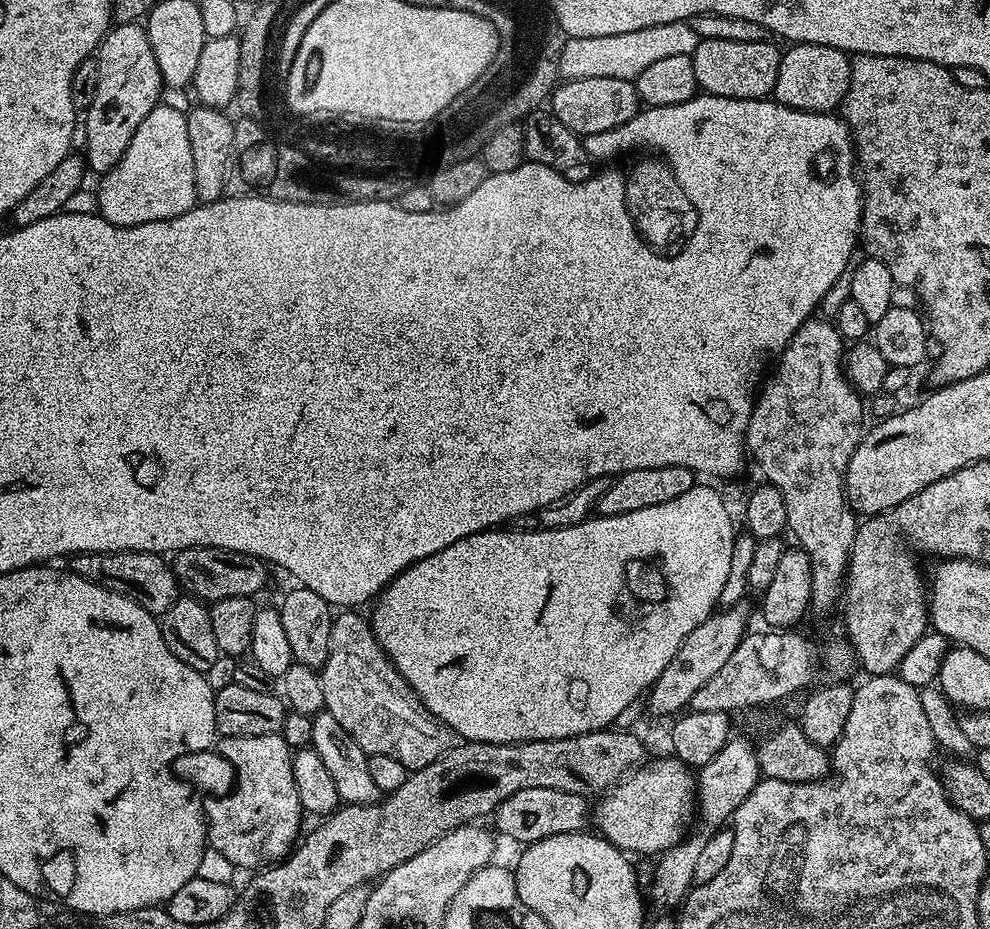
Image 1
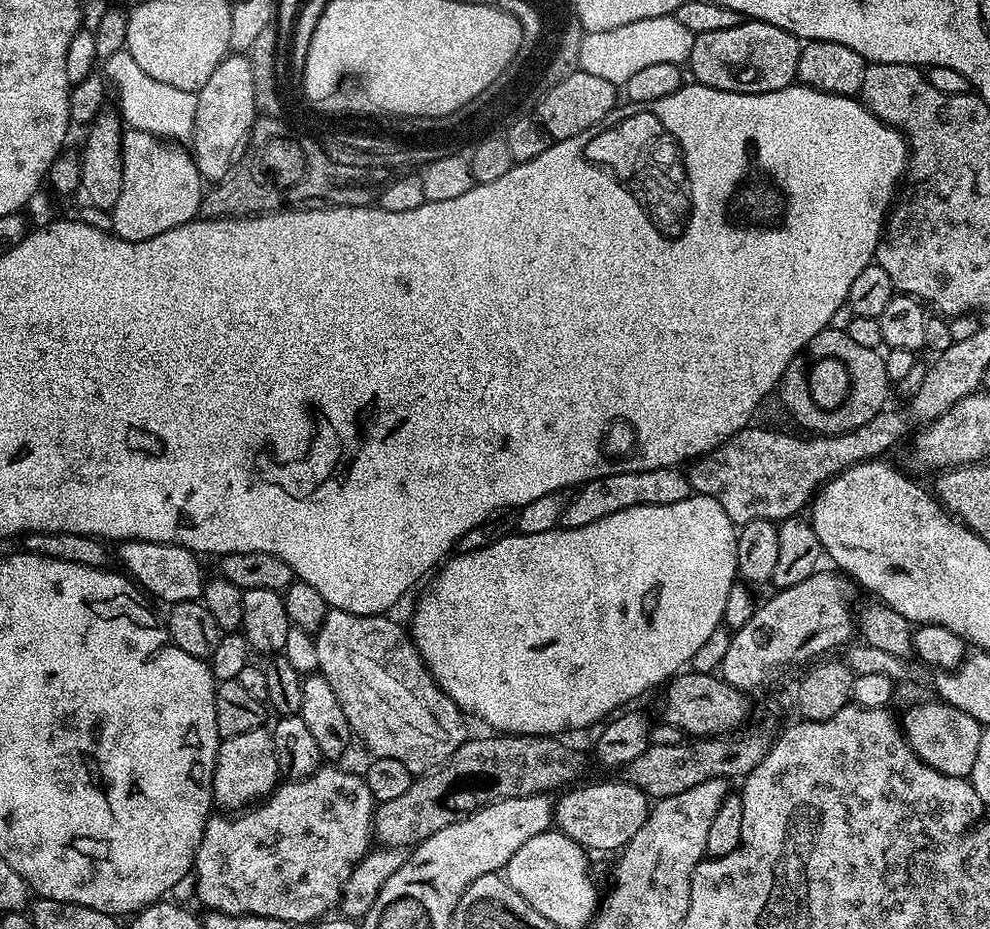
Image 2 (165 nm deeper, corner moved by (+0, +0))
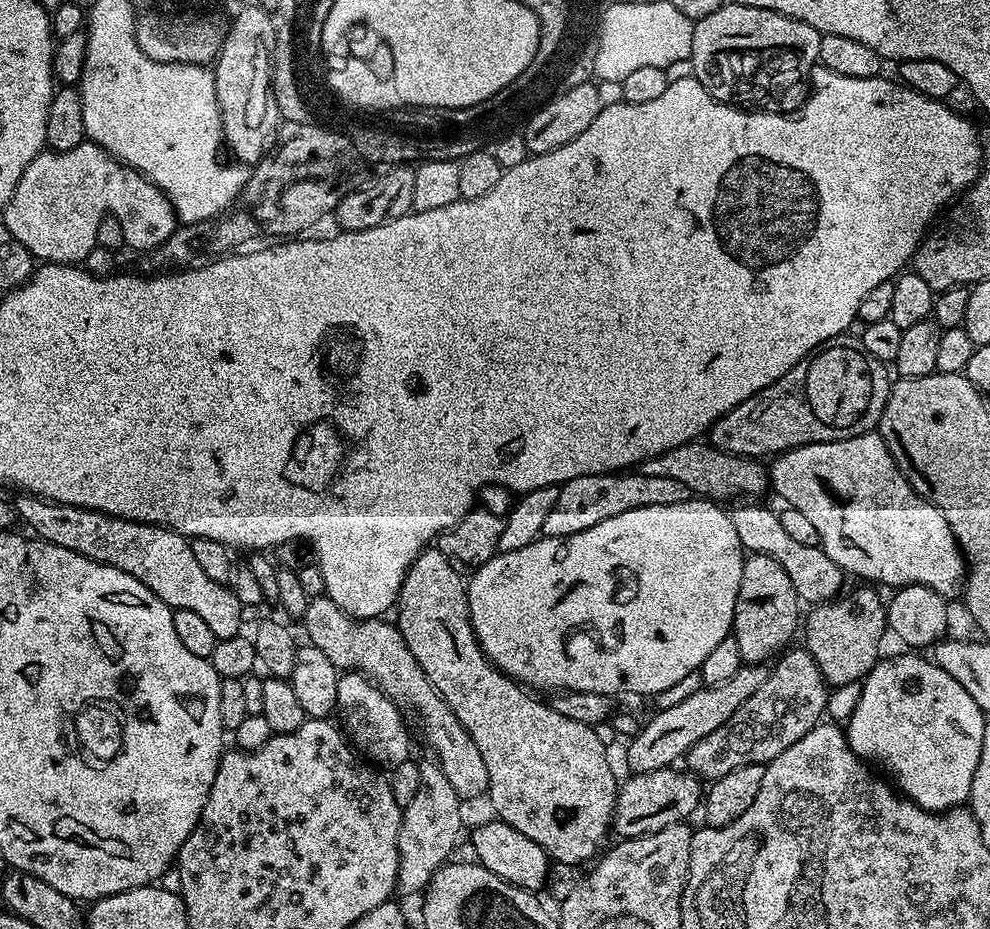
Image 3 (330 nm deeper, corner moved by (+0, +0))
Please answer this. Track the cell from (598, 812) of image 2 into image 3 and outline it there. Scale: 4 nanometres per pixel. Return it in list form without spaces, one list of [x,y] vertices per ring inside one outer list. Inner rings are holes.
[[[679,767],[663,768],[662,770],[654,770],[653,772],[637,772],[629,775],[629,780],[619,785],[616,793],[616,805],[614,806],[614,814],[612,815],[612,828],[615,835],[620,838],[635,838],[645,836],[646,834],[654,834],[658,830],[666,830],[666,826],[674,826],[681,822],[687,821],[687,816],[697,815],[698,809],[702,804],[702,781],[700,777],[693,776],[687,770],[681,770]]]

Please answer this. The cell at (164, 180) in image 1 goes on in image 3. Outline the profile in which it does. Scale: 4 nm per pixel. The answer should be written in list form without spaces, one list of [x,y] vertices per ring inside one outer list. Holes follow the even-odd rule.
[[[85,142],[74,146],[74,150],[40,152],[38,158],[26,166],[26,174],[18,178],[18,186],[2,210],[2,221],[37,261],[79,265],[92,251],[97,251],[98,226],[107,215],[122,222],[124,243],[129,249],[132,247],[136,254],[162,246],[162,242],[166,242],[166,238],[170,238],[178,226],[175,206],[167,193],[140,171],[121,163],[107,149],[93,142]]]

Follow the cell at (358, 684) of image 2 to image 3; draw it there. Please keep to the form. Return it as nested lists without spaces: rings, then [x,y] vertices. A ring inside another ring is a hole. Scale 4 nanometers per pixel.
[[[328,595],[313,596],[306,606],[306,614],[302,617],[304,632],[309,636],[311,647],[322,650],[330,662],[338,670],[359,670],[380,688],[389,700],[401,709],[413,708],[424,723],[424,736],[432,747],[431,755],[439,764],[442,774],[450,778],[450,786],[460,795],[461,801],[476,800],[488,791],[488,775],[486,762],[482,762],[482,754],[478,746],[474,746],[474,738],[454,718],[454,714],[446,706],[446,702],[434,690],[434,686],[426,678],[426,674],[418,666],[414,654],[410,654],[410,646],[402,638],[399,627],[387,619],[357,620],[348,616]]]

